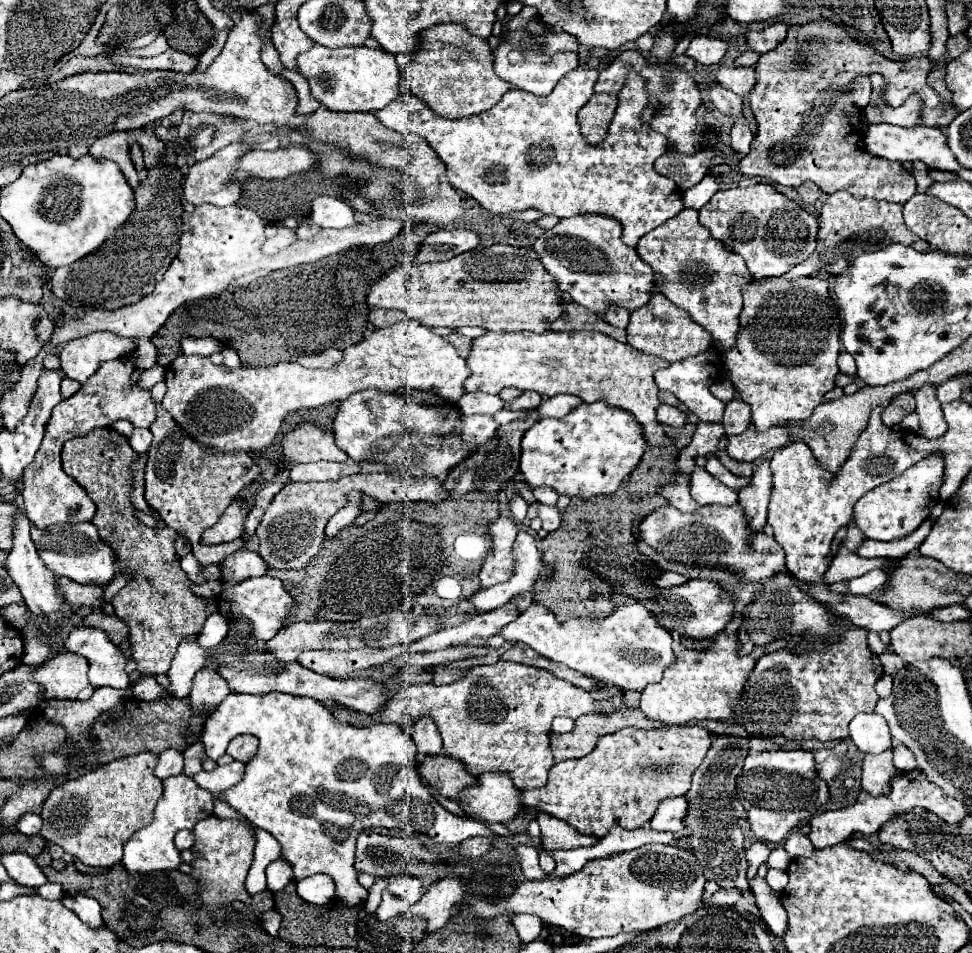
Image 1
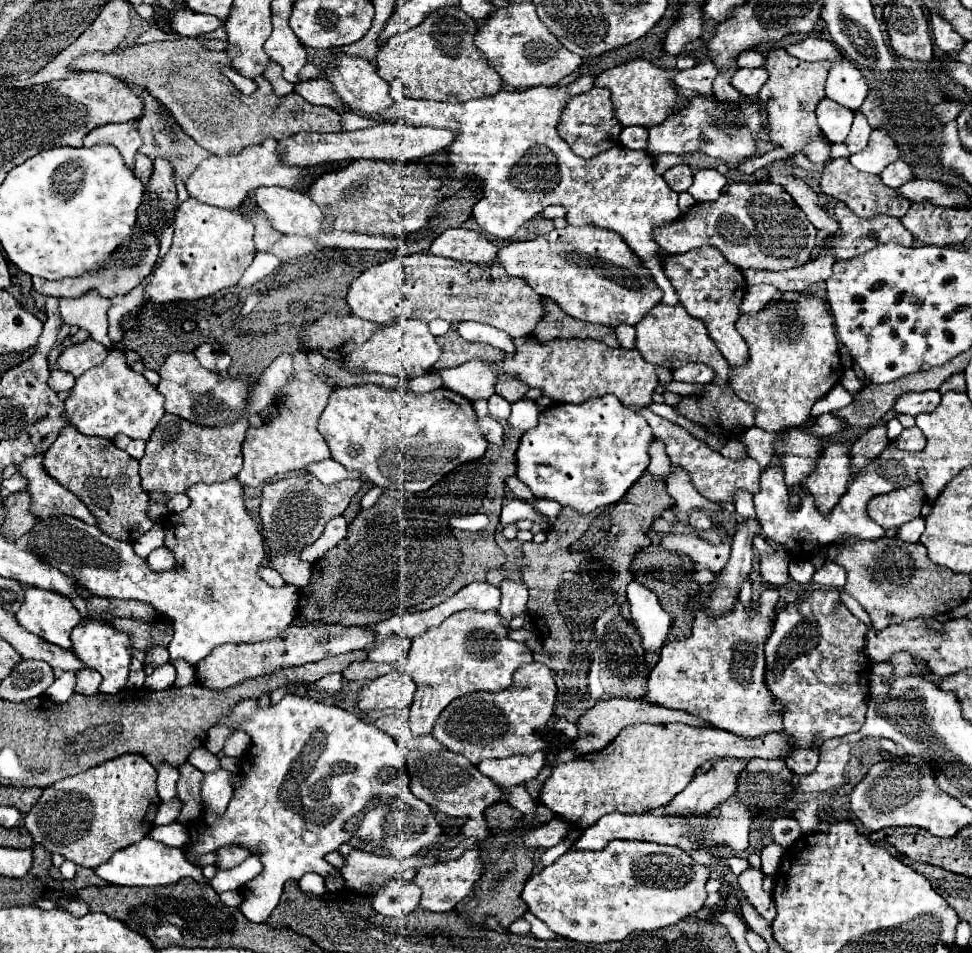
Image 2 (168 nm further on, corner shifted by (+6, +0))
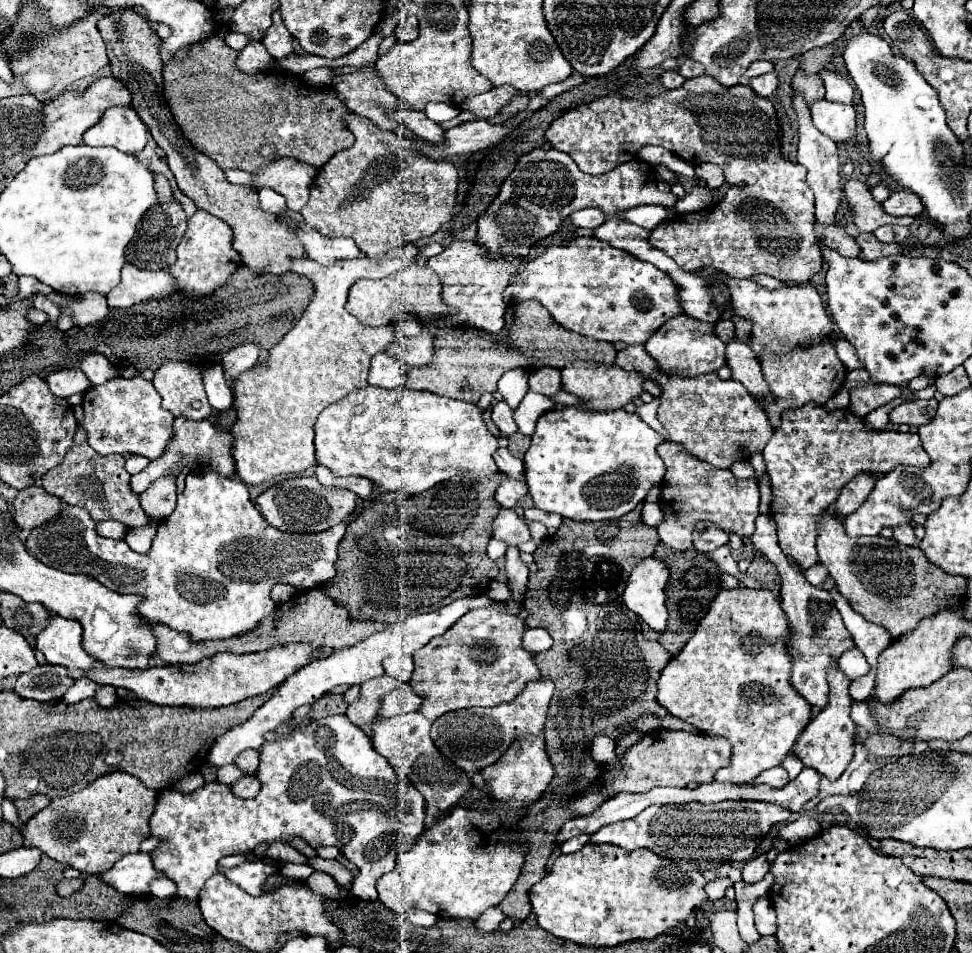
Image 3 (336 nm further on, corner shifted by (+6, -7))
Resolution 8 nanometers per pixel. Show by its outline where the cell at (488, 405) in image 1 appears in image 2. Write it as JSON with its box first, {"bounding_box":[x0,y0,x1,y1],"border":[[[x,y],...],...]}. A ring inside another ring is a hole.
{"bounding_box":[488,394,510,422],"border":[[[494,394],[494,396],[490,396],[490,400],[488,400],[488,412],[490,412],[492,418],[496,418],[496,420],[502,422],[502,420],[506,420],[508,414],[510,414],[510,402],[504,400],[502,396]]]}

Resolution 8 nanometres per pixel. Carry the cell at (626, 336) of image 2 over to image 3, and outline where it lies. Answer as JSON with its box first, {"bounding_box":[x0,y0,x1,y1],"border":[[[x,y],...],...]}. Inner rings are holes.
{"bounding_box":[616,345,774,469],"border":[[[628,345],[618,351],[616,367],[624,371],[636,371],[654,379],[660,387],[660,407],[658,421],[668,431],[668,441],[680,443],[690,455],[700,461],[706,461],[718,469],[730,469],[736,461],[750,459],[752,451],[762,451],[770,437],[774,435],[774,427],[768,421],[768,415],[754,397],[742,387],[742,383],[734,379],[720,379],[716,373],[682,377],[672,373],[662,373],[658,363],[646,353],[644,345]]]}

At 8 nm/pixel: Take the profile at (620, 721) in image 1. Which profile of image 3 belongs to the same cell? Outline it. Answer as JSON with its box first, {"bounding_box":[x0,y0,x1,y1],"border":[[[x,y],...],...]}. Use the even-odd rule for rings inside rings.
{"bounding_box":[636,715,658,733],"border":[[[642,715],[642,719],[638,719],[636,723],[636,731],[642,731],[642,733],[650,733],[654,729],[658,729],[658,719],[654,715]]]}

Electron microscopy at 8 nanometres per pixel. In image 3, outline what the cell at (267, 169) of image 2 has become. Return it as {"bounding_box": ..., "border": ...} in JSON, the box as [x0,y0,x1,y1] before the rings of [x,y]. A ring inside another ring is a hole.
{"bounding_box":[256,159,316,211],"border":[[[278,159],[256,173],[258,189],[272,187],[286,197],[286,203],[292,211],[300,211],[310,195],[310,183],[316,175],[316,169],[306,163],[294,163],[292,159]]]}

